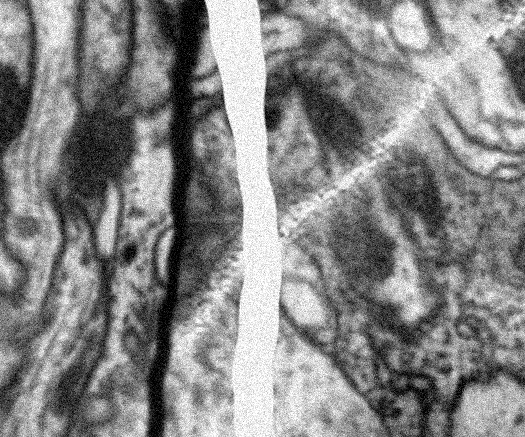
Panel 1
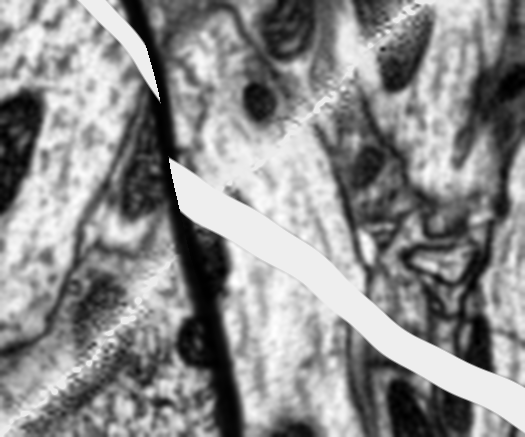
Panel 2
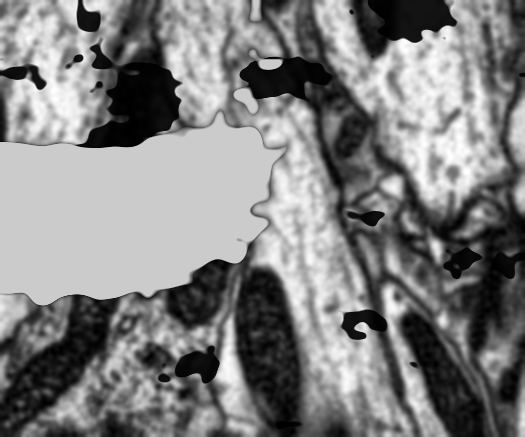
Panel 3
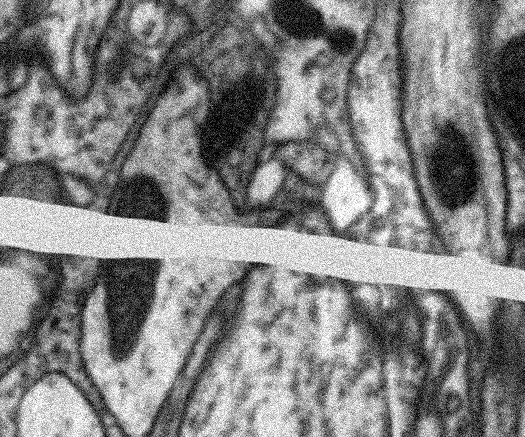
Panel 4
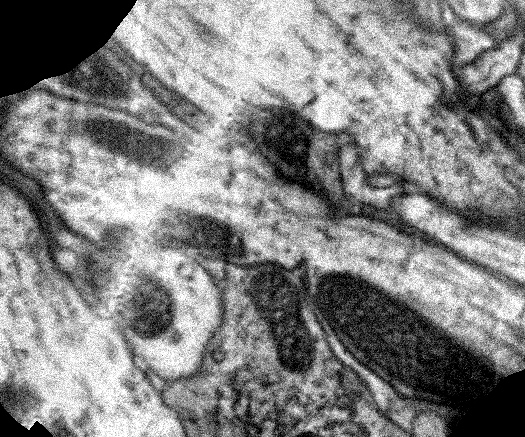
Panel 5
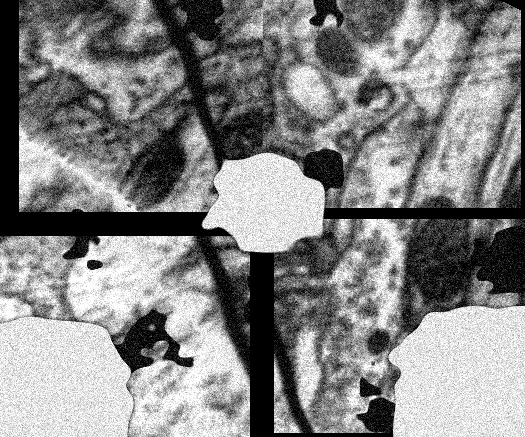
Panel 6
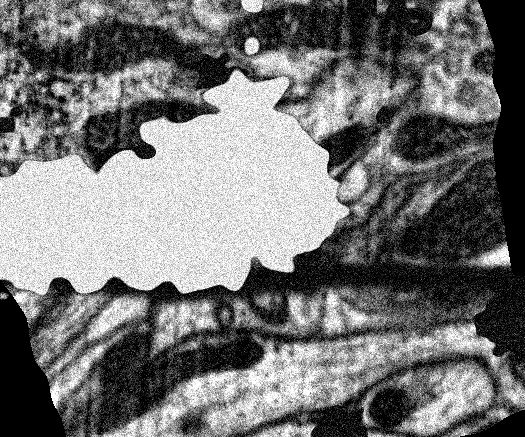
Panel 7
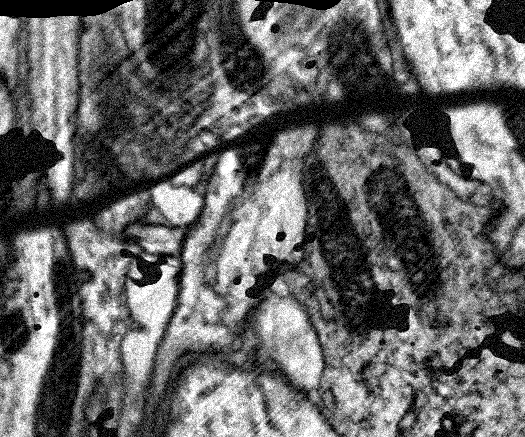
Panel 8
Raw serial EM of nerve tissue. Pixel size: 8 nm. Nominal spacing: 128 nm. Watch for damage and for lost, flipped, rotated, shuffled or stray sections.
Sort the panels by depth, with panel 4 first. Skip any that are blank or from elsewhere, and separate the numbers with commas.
4, 6, 1, 8, 7, 2, 3, 5

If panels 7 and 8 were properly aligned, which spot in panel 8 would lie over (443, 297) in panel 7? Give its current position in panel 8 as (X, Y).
(55, 110)

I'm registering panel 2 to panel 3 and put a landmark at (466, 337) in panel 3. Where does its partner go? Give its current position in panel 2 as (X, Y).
(443, 401)

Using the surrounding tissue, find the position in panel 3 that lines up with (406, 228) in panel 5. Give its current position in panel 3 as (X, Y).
(360, 286)

